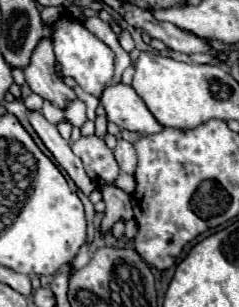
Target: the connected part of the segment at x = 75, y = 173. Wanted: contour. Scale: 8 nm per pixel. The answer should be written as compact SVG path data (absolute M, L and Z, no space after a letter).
M29 112L29 122L33 126L33 130L37 132L37 136L43 140L45 148L53 154L53 158L57 160L57 164L69 174L69 178L75 182L75 186L83 192L89 194L97 188L97 184L85 174L81 160L71 152L67 140L61 138L61 134L57 132L57 126L47 122L43 118L41 112Z

